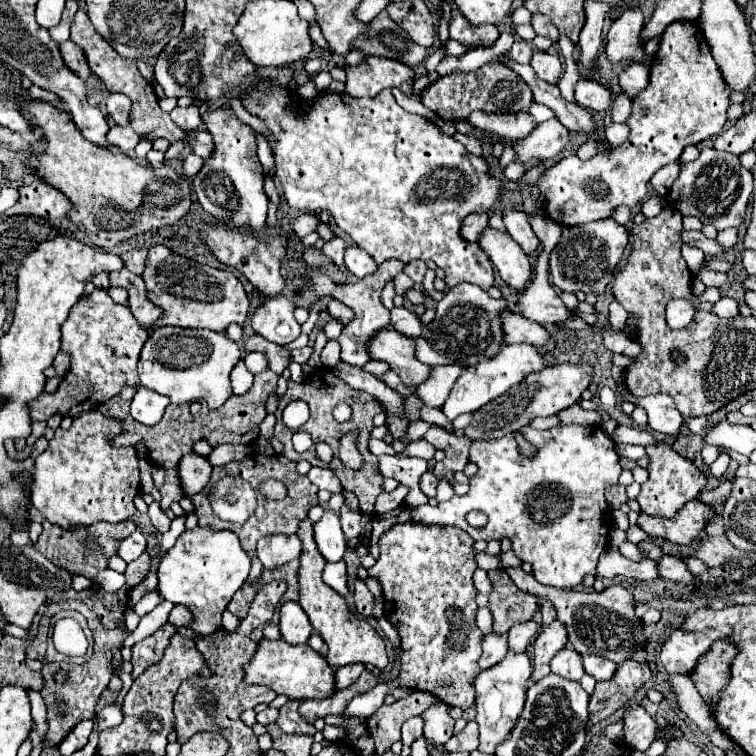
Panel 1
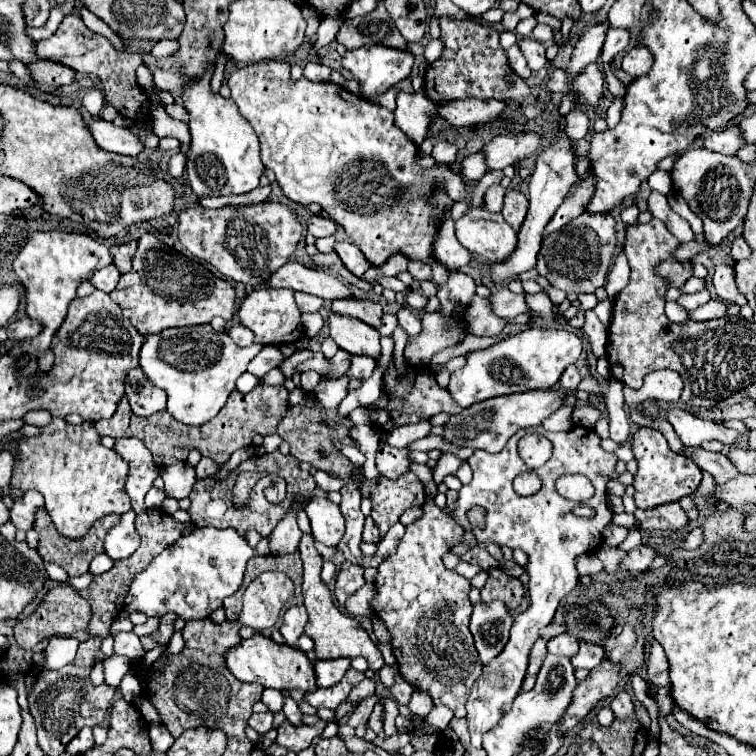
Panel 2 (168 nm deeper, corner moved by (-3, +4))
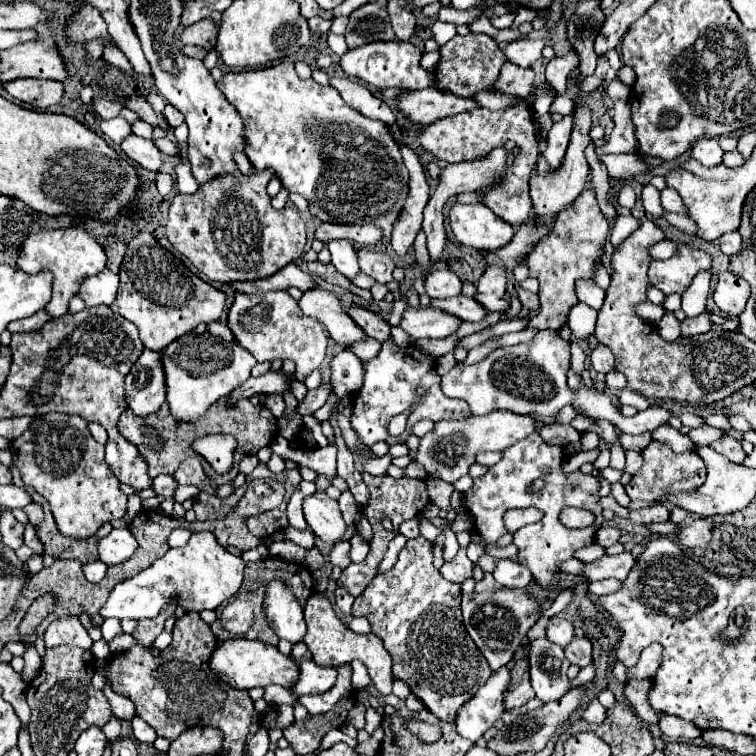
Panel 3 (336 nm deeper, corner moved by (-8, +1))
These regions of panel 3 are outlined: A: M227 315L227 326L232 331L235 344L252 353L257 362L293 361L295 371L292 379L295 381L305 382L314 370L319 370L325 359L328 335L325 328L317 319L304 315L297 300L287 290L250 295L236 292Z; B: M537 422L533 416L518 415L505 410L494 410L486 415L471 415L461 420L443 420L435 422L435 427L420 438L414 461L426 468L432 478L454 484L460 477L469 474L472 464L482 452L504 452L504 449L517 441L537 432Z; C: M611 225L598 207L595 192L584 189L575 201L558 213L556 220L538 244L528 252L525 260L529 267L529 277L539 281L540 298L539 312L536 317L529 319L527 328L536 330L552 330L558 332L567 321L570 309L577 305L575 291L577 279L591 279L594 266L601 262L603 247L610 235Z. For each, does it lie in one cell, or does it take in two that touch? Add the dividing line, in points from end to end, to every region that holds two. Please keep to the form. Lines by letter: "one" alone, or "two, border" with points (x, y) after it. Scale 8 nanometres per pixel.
A: one
B: one
C: one

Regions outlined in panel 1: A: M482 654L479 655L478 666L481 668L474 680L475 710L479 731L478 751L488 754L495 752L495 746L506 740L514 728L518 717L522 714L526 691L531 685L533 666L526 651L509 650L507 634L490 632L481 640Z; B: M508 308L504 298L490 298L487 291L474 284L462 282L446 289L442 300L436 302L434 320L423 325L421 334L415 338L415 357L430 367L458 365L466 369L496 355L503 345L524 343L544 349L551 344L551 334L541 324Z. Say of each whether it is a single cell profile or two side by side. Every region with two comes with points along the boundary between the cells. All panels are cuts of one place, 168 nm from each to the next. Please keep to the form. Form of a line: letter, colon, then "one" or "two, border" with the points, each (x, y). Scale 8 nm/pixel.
A: two, border (509, 650), (495, 664), (481, 670)
B: two, border (507, 310), (505, 309), (500, 313), (503, 344)

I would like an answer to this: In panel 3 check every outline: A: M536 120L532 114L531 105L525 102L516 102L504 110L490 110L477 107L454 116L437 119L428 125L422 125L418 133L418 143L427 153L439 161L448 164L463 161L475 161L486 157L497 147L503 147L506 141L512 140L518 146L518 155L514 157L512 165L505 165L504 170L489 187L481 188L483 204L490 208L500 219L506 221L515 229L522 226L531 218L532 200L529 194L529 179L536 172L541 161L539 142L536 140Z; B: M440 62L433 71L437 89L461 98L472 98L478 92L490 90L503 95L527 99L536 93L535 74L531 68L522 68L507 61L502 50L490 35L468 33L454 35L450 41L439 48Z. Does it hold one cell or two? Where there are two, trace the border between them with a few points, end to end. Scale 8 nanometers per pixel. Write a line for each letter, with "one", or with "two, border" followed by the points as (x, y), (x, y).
A: one
B: two, border (506, 60), (500, 67), (497, 78), (489, 89)

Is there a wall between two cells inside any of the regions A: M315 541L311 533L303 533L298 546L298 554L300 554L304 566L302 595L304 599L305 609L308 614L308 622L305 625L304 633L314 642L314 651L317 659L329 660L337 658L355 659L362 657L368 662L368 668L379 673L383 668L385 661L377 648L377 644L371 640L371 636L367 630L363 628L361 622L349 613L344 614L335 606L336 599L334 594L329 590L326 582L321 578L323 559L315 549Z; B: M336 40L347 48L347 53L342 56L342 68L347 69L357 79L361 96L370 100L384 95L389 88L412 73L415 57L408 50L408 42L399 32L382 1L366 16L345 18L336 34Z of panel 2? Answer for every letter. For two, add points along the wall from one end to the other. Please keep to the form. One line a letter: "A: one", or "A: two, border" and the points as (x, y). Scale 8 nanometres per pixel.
A: one
B: two, border (407, 50), (372, 44), (362, 45), (347, 51)

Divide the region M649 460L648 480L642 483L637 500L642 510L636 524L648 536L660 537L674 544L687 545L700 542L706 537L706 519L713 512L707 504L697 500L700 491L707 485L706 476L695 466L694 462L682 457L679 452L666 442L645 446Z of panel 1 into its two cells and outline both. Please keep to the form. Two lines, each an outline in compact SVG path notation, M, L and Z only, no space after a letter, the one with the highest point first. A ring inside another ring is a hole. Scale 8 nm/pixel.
M657 441L654 445L645 446L645 452L650 462L646 468L649 476L647 482L642 483L635 500L640 505L642 514L671 518L686 502L697 499L707 485L707 478L694 462L682 457L666 442Z
M697 499L686 502L671 518L640 514L636 524L648 536L660 537L674 544L687 545L700 542L706 537L706 519L712 508Z

